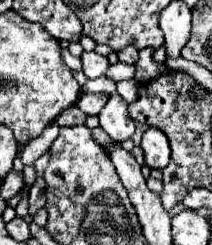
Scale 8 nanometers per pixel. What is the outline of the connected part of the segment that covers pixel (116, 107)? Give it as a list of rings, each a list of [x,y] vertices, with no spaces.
[[[114,93],[110,95],[106,107],[100,111],[100,127],[114,139],[114,141],[126,141],[134,135],[134,121],[128,115],[128,105],[124,99]]]

